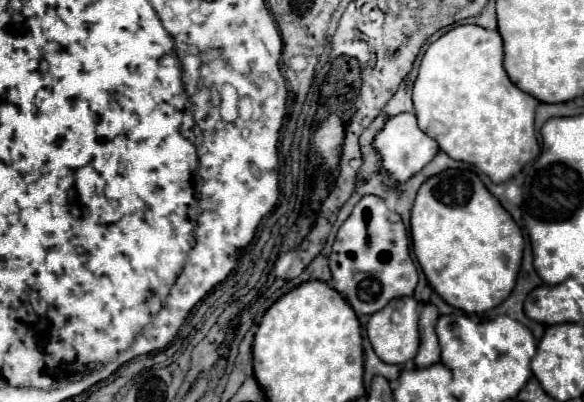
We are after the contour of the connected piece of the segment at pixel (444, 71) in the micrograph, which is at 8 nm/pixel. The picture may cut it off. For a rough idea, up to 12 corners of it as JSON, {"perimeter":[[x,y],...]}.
{"perimeter":[[458,25],[428,45],[418,127],[494,183],[538,157],[502,37]]}

